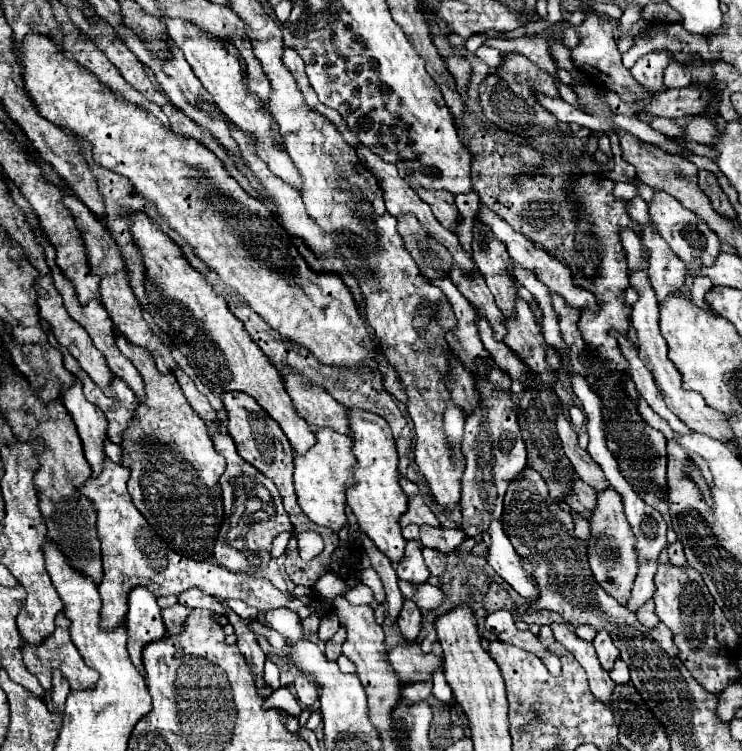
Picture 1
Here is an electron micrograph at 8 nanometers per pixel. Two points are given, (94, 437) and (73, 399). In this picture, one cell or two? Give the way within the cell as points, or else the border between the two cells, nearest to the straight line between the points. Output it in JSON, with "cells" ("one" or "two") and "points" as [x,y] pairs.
{"cells":"one","points":[[94,427]]}

